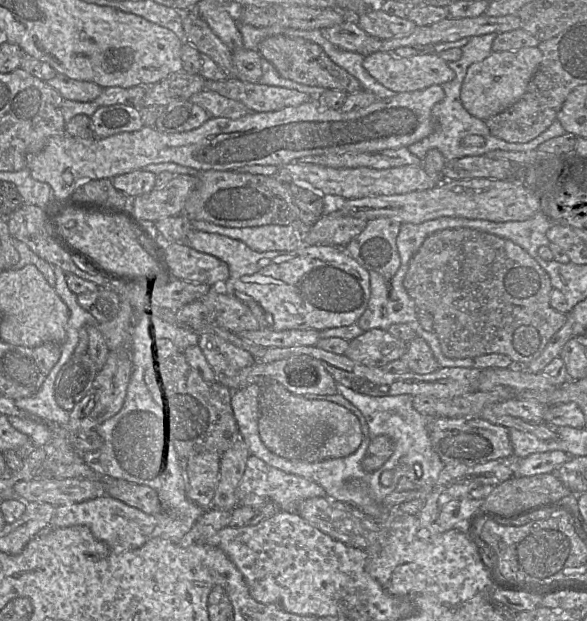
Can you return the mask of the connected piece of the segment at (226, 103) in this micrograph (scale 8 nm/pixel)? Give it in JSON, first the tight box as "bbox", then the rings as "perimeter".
{"bbox":[189,90,253,119],"perimeter":[[[203,90],[192,95],[189,101],[205,109],[211,118],[239,119],[253,113],[242,102],[226,98],[214,91]]]}

